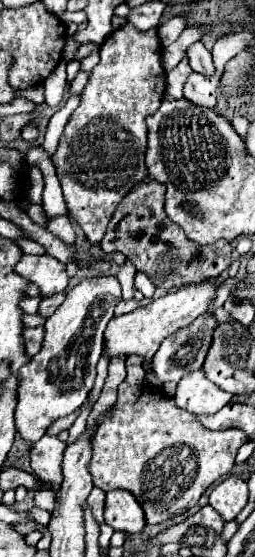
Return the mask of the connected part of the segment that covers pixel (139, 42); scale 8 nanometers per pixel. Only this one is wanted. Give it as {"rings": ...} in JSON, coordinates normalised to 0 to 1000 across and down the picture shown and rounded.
{"rings":[[[494,41],[478,52],[439,56],[431,66],[416,66],[416,74],[392,84],[392,113],[361,124],[353,145],[322,167],[322,181],[306,196],[275,206],[259,232],[227,253],[227,268],[204,278],[204,293],[220,300],[267,379],[314,400],[353,436],[400,433],[455,368],[533,329],[580,318],[580,303],[565,293],[565,275],[573,275],[565,214],[620,196],[635,171],[651,163],[651,127],[627,113],[627,92],[635,88],[612,48],[580,56],[541,56],[525,45]]]}

